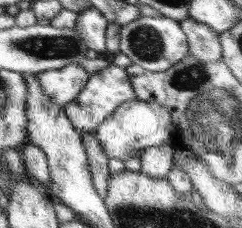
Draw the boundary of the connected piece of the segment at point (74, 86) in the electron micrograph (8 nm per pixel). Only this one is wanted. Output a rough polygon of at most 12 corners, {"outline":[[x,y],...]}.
{"outline":[[76,64],[38,73],[44,93],[61,108],[90,74]]}

